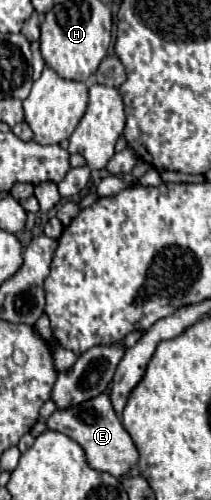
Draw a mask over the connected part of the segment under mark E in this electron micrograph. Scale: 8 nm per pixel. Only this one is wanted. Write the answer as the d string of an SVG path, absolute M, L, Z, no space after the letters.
M105 393L81 403L77 407L69 407L69 411L55 411L47 419L47 427L75 439L85 449L87 463L97 471L111 473L113 477L127 475L129 469L133 465L137 465L137 461L139 461L139 451L137 451L135 443L131 441L129 433L123 429L121 419L117 417L111 399Z

